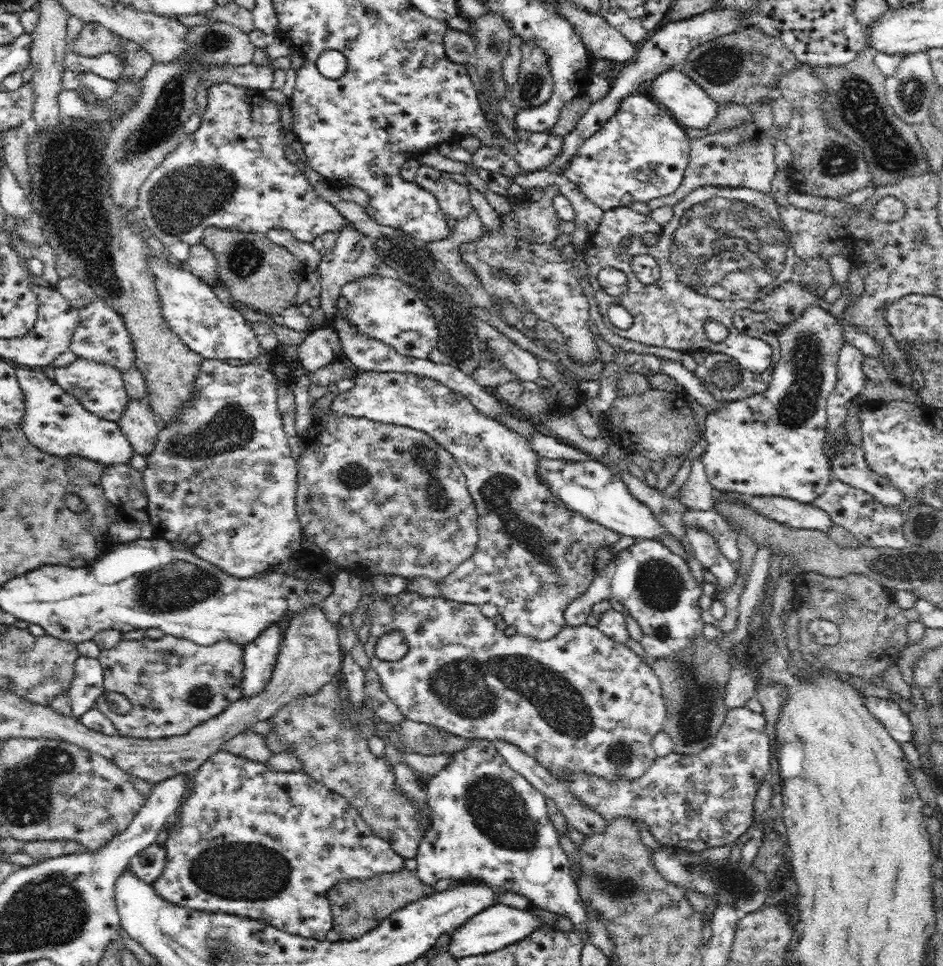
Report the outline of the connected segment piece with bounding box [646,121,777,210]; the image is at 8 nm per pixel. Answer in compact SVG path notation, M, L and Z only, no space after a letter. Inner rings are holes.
M752 121L739 124L733 129L724 129L714 134L707 133L700 138L693 138L682 184L672 194L664 196L662 200L661 198L650 200L646 206L654 210L665 202L673 207L676 202L684 200L688 193L704 186L754 188L758 192L770 193L770 184L777 171L774 163L774 145L772 136L767 131L762 131Z

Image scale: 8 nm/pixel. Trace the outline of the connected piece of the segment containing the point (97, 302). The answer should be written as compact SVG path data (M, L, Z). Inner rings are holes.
M94 298L94 302L86 308L79 310L80 324L77 324L76 330L72 332L68 350L86 361L98 361L116 368L120 372L132 369L135 366L134 347L132 346L132 337L126 331L126 325L106 302L100 298Z

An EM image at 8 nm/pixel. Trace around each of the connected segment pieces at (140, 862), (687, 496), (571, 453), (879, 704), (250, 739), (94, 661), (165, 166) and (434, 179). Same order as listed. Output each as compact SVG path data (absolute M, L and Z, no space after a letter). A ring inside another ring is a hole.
M152 844L132 856L128 867L134 876L152 884L162 874L166 860L168 860L168 854L164 845Z
M696 457L692 460L691 474L680 488L676 499L687 506L688 510L711 510L715 509L713 490L701 457Z
M538 431L533 434L533 439L530 439L532 450L538 455L554 460L590 460L592 457L589 453L579 450L571 444L559 440L556 436L548 436Z
M870 696L867 702L872 716L882 723L898 745L903 747L903 744L912 742L912 723L899 704L891 698L882 699L873 696Z
M250 728L244 733L234 736L232 740L220 748L220 751L234 753L237 756L244 757L248 760L260 760L267 762L272 758L272 749L266 745L264 736L255 732L254 728Z
M79 655L76 658L75 675L68 696L72 702L72 715L80 721L91 710L96 699L103 694L103 668L97 658Z
M212 85L207 94L207 107L204 114L201 116L199 128L181 140L179 145L165 156L162 164L157 166L143 182L139 190L138 198L141 219L144 220L146 226L148 226L149 232L163 243L163 246L170 252L170 255L179 262L185 263L188 261L190 248L203 240L203 233L209 227L260 234L266 234L270 229L286 229L297 240L310 243L312 243L316 237L324 233L334 233L335 230L343 228L347 224L347 219L342 216L332 204L328 203L326 199L320 197L320 195L314 191L310 183L308 183L306 175L298 169L298 166L294 166L288 161L286 152L284 151L286 146L292 147L294 143L289 141L288 136L284 134L284 129L280 123L280 108L277 103L268 99L263 91L244 88L240 85Z
M420 165L415 182L437 198L440 208L449 218L457 221L474 212L468 187L452 180L450 173Z

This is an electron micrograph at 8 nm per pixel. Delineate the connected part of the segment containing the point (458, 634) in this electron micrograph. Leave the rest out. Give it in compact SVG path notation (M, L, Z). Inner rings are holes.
M404 591L400 594L390 596L380 593L373 594L372 603L369 604L366 614L369 614L370 635L364 644L365 652L370 658L371 668L376 671L381 689L392 699L392 703L401 710L402 715L410 721L432 725L440 728L446 733L462 736L466 739L508 740L508 743L522 750L530 758L536 759L539 766L546 768L552 775L557 774L586 774L587 776L598 776L601 780L638 780L651 768L656 752L652 747L654 736L664 729L667 718L667 707L661 689L660 679L656 676L652 665L642 661L642 657L634 653L632 649L620 644L611 637L606 636L597 626L587 623L577 627L565 625L556 636L548 640L536 640L528 638L523 634L516 633L507 636L504 630L496 627L494 620L482 615L480 606L477 604L460 603L445 599L442 596L422 596L417 592ZM390 631L400 631L404 639L408 641L408 652L394 662L380 660L375 655L374 648L377 640Z

